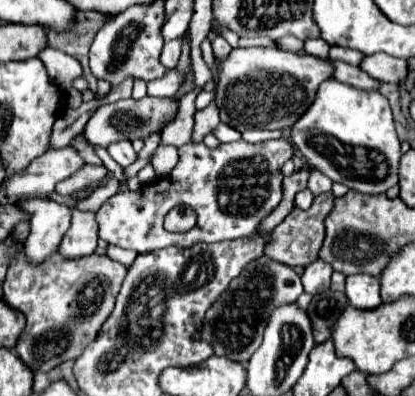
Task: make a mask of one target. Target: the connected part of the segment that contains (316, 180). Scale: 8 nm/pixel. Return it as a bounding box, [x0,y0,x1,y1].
[311,171,333,195]

